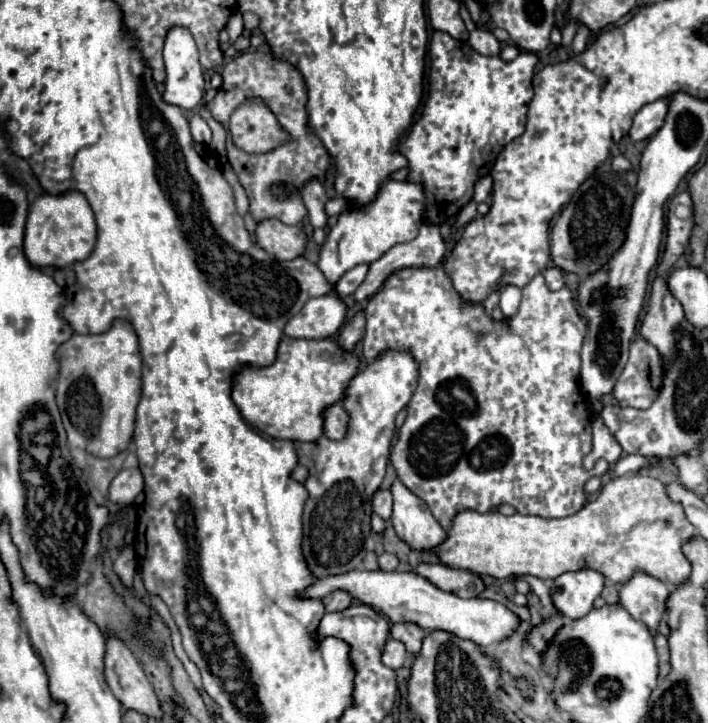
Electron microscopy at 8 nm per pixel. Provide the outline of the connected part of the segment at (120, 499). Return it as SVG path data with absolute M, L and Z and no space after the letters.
M138 467L134 469L122 469L108 491L108 499L116 505L130 505L144 489L144 477Z

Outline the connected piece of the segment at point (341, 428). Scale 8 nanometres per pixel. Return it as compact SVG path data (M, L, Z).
M334 403L324 409L324 435L328 439L340 439L346 433L348 415L340 403Z

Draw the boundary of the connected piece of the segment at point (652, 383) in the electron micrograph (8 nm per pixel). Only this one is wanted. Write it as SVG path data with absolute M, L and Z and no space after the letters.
M644 339L634 341L634 345L638 349L630 349L630 359L616 383L614 397L620 407L648 409L662 385L662 363L656 347Z

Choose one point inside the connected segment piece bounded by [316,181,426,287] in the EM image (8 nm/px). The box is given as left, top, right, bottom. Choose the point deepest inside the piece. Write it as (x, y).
(363, 236)

